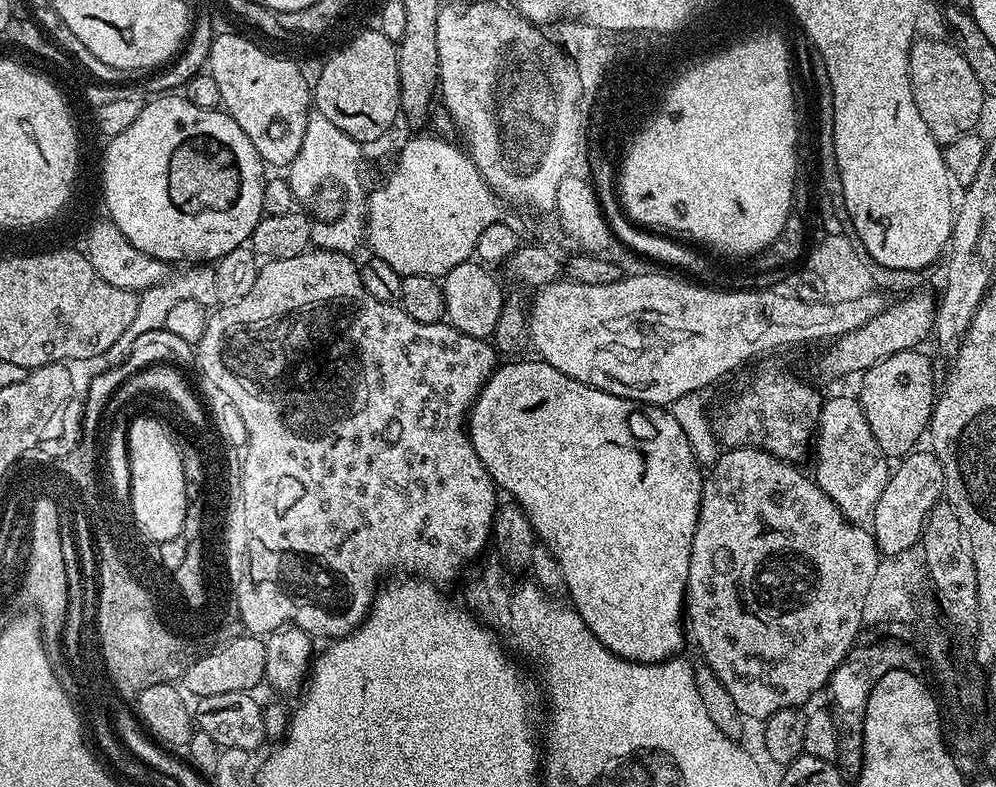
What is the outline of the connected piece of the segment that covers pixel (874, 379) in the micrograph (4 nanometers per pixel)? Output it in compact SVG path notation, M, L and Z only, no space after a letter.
M913 350L910 352L899 352L882 362L875 364L873 368L867 368L859 377L860 392L858 399L862 410L866 414L866 422L870 422L870 430L878 446L889 458L903 458L917 447L920 435L927 433L932 418L932 407L936 405L938 395L938 380L932 373L932 364L923 356L923 351Z

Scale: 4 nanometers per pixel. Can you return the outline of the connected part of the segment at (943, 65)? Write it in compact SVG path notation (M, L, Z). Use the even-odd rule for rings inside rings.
M955 43L945 47L940 44L920 44L913 52L913 83L915 85L916 100L920 109L932 108L928 102L936 104L942 112L942 124L931 124L930 134L941 146L954 142L954 138L962 138L962 134L973 131L980 119L977 112L980 110L980 88L973 80L972 70L964 64L964 53L956 54Z

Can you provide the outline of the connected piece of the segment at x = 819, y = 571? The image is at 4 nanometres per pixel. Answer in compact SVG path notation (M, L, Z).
M728 448L716 460L716 465L712 468L712 473L705 475L702 480L700 489L700 503L696 513L696 529L692 535L692 549L690 550L690 570L688 571L688 590L686 593L686 624L690 629L690 636L696 639L696 644L700 647L703 661L707 664L710 670L714 670L714 674L718 678L718 682L722 682L722 686L726 686L726 690L730 690L730 698L734 698L734 706L738 706L741 717L757 722L763 722L769 716L778 714L778 710L786 710L787 708L800 708L804 703L808 704L811 701L813 689L820 687L820 681L828 675L829 669L836 664L840 656L844 655L844 650L848 648L848 642L851 641L853 633L856 631L856 626L860 619L861 601L864 600L866 590L870 584L875 582L875 574L882 568L882 553L876 547L876 537L872 535L867 527L861 526L859 523L847 520L842 514L842 510L838 510L838 506L834 506L834 502L830 497L819 488L815 479L811 475L808 476L804 472L799 472L795 463L778 458L774 454L767 452L765 448Z

